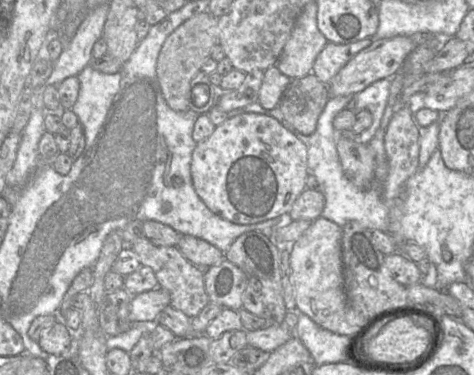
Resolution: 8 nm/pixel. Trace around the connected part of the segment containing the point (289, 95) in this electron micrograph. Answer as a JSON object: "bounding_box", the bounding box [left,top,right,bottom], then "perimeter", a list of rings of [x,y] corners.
{"bounding_box":[278,72,330,135],"perimeter":[[[311,72],[291,81],[278,108],[298,132],[311,135],[330,97],[327,85]]]}

